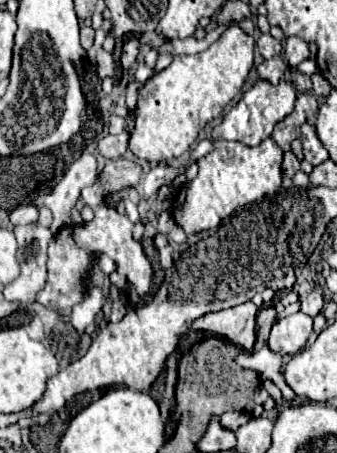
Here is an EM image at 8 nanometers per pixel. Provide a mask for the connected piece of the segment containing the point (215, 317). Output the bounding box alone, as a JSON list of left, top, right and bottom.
[192,301,258,351]

